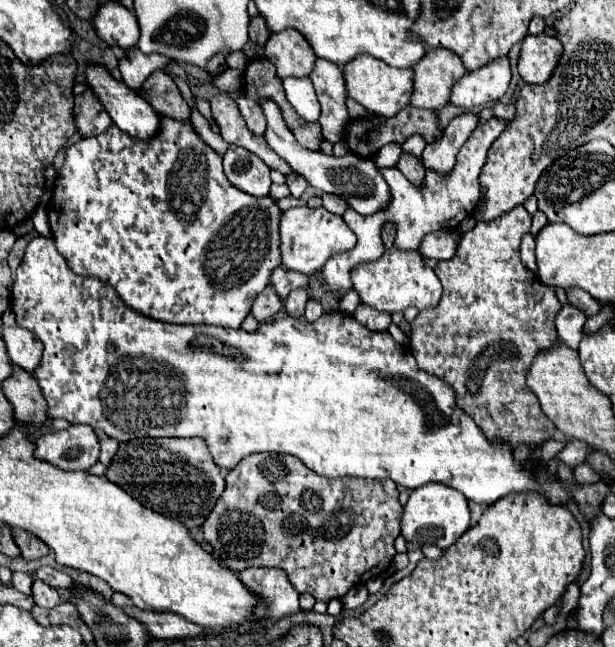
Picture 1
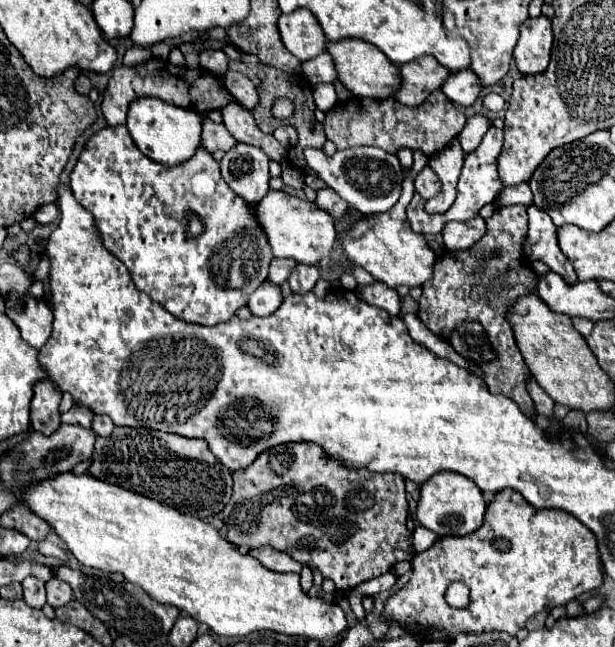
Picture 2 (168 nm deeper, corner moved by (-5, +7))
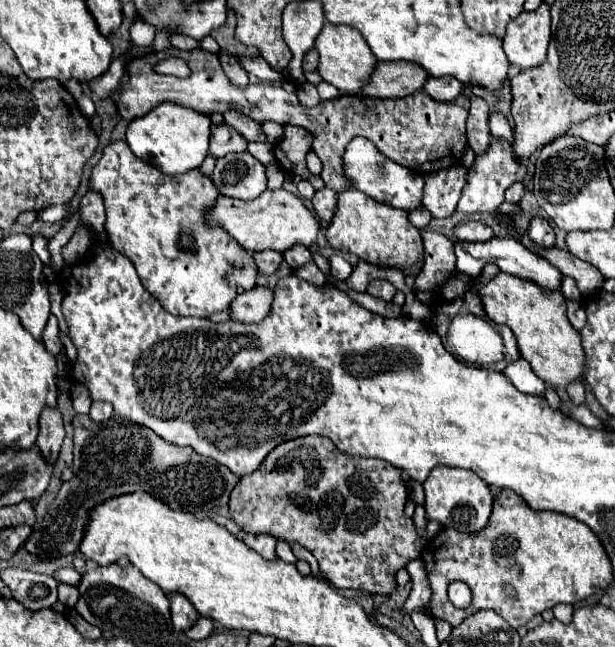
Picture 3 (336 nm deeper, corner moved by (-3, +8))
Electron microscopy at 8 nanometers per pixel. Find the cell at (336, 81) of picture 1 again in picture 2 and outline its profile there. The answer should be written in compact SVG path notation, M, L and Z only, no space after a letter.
M320 53L318 57L302 63L302 73L308 79L308 83L332 83L336 81L336 69L332 63L332 57L328 53Z

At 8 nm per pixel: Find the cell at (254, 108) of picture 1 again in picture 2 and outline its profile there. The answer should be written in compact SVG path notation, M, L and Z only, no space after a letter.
M226 71L224 73L224 83L226 83L226 89L236 97L236 101L242 107L246 107L246 109L254 109L256 107L256 103L258 103L256 87L244 73Z

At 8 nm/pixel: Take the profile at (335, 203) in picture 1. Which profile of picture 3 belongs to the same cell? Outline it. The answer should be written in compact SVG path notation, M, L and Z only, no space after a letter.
M330 188L316 190L316 194L312 198L312 204L314 204L314 212L318 214L318 218L328 224L334 218L334 212L336 212L338 192L336 190L330 190Z

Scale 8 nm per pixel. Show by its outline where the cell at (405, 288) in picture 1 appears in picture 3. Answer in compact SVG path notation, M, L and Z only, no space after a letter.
M344 190L338 196L338 210L326 228L326 240L334 250L344 250L360 260L388 268L412 268L424 258L420 230L408 220L408 212L386 204L376 204L362 196L362 192Z

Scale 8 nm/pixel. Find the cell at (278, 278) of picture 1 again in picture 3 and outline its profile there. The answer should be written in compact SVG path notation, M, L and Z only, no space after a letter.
M268 250L268 252L256 252L254 254L254 260L258 264L258 270L262 274L274 274L278 270L278 266L282 264L282 254L280 252L274 252L274 250Z

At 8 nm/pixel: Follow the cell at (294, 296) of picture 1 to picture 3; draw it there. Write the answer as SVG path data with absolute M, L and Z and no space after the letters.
M290 248L288 252L284 252L284 260L292 270L302 268L312 260L312 252L308 248Z

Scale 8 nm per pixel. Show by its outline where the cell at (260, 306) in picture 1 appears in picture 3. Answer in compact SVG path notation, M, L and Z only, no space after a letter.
M254 286L248 292L242 292L232 304L232 320L238 322L260 322L270 312L270 304L274 300L274 294L266 286Z

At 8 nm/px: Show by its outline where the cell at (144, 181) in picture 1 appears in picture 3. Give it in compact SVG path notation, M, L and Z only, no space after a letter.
M124 140L110 142L100 162L92 168L88 190L100 192L106 206L106 232L110 246L122 252L134 264L142 286L160 302L160 306L174 316L196 316L210 318L220 310L228 310L230 302L240 290L250 290L256 284L256 262L228 232L220 226L208 226L208 208L216 206L220 192L216 190L210 176L200 168L194 168L180 176L168 176L158 172L148 162L136 158Z

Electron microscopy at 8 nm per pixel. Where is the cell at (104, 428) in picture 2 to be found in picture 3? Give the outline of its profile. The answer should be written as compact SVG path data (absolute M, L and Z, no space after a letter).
M92 402L92 408L90 408L88 416L96 422L104 422L112 416L112 406L106 404L106 402Z

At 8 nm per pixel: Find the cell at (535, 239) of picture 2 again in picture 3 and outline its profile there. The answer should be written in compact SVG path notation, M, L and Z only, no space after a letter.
M536 216L530 220L526 236L540 248L554 248L556 246L556 234L554 234L550 222L542 216Z

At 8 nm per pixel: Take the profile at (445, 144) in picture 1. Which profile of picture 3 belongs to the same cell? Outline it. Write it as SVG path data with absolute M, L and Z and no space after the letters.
M418 206L418 208L414 208L414 210L410 212L410 222L412 222L416 228L426 228L430 220L432 220L432 214L430 214L430 210L424 208L424 206Z

